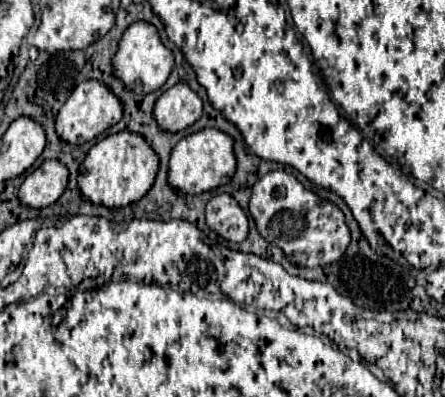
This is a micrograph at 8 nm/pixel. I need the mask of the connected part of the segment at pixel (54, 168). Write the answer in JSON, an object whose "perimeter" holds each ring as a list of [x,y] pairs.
{"perimeter":[[[45,160],[33,174],[29,174],[21,188],[19,200],[27,208],[47,208],[59,200],[67,186],[67,168],[57,160]]]}

